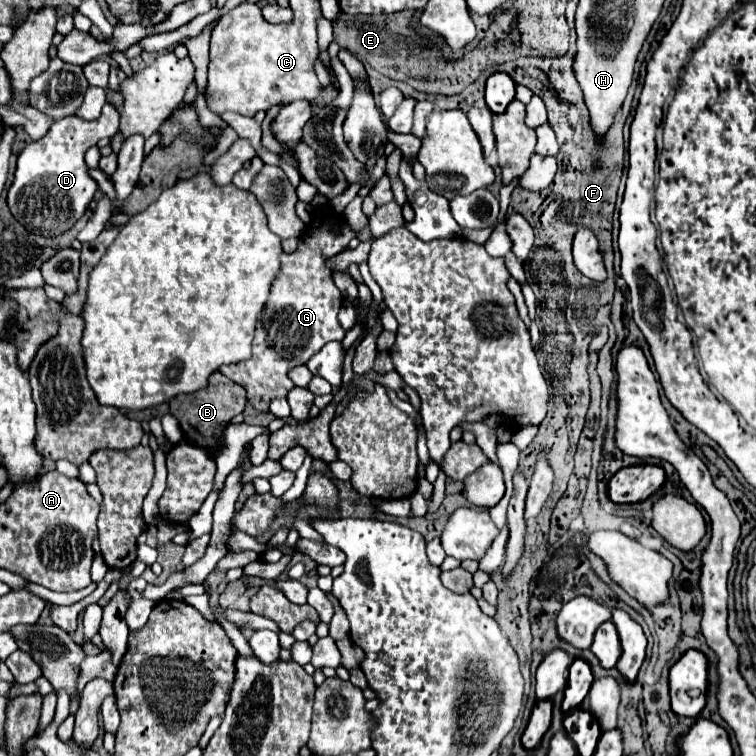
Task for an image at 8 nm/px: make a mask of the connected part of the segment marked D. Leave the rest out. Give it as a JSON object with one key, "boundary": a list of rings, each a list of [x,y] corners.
{"boundary":[[[105,103],[103,113],[95,121],[81,119],[77,115],[59,119],[51,125],[49,133],[29,143],[19,159],[15,179],[9,187],[7,201],[13,217],[29,229],[29,233],[41,233],[45,237],[57,237],[69,231],[77,219],[83,217],[95,193],[99,191],[97,181],[89,175],[85,163],[85,151],[97,145],[103,137],[113,137],[119,131],[119,113],[111,103]]]}

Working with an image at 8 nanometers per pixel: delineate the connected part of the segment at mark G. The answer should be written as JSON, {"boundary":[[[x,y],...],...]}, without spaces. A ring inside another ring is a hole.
{"boundary":[[[329,207],[315,211],[307,235],[299,241],[299,249],[281,257],[281,273],[273,281],[269,301],[257,321],[251,359],[235,365],[223,365],[219,369],[225,377],[239,383],[247,391],[247,401],[257,413],[269,413],[273,399],[287,397],[289,369],[305,365],[309,357],[319,353],[319,349],[323,349],[329,341],[345,337],[345,329],[337,321],[343,297],[331,279],[331,271],[325,267],[325,259],[341,253],[353,237],[355,231],[349,229],[341,215]],[[333,223],[341,227],[341,235],[331,233]]]}

